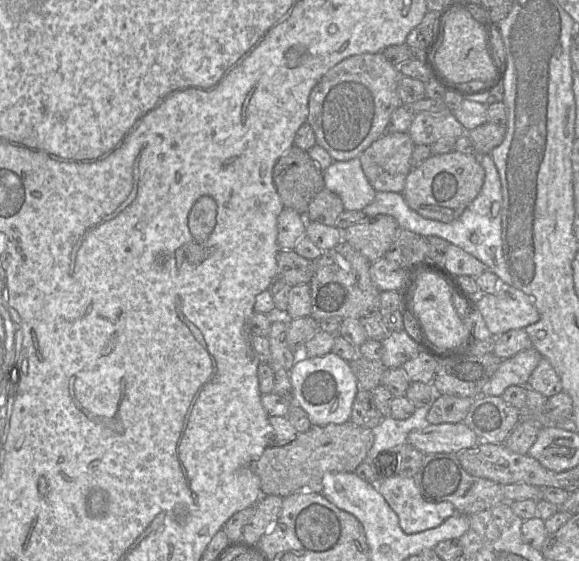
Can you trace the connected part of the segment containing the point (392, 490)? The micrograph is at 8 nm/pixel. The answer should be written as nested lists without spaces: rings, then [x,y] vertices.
[[[414,477],[378,478],[377,482],[370,483],[376,483],[376,489],[397,514],[399,525],[407,534],[436,528],[458,512],[450,502],[426,500]]]

